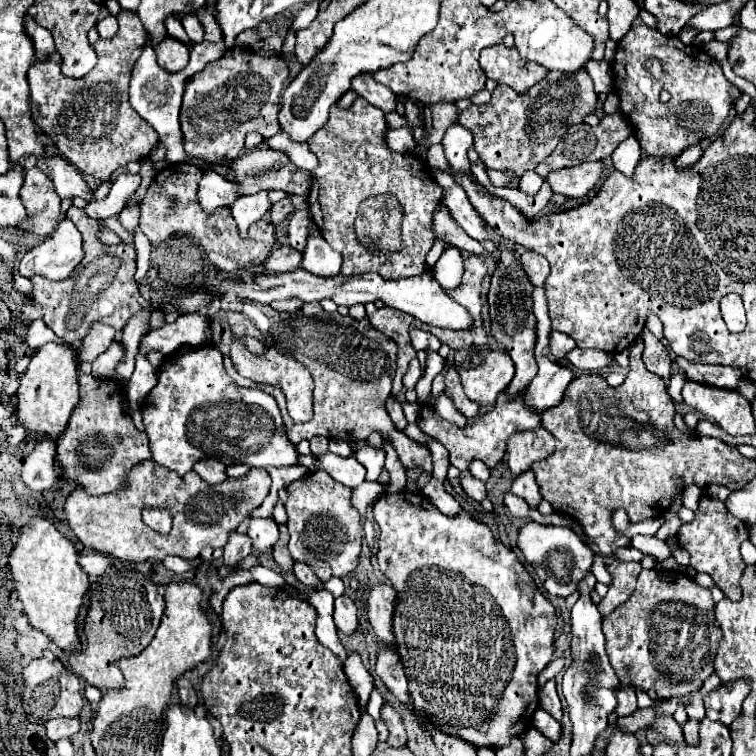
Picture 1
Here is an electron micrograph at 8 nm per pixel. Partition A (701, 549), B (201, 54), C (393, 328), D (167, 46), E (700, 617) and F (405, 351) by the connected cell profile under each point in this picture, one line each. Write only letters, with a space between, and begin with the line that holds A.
A
B
C F
D
E

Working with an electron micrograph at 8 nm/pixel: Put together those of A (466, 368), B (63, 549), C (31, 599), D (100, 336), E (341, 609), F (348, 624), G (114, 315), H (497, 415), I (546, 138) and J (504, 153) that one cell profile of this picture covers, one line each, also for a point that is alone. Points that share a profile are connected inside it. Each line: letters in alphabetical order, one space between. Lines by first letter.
A
B C
D
E F
G
H
I J

